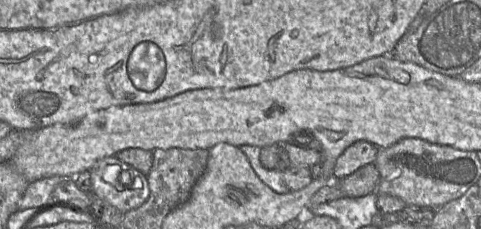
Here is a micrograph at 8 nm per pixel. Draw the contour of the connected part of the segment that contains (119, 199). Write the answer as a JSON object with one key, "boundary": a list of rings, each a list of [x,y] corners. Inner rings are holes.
{"boundary":[[[115,156],[98,161],[89,172],[90,193],[122,213],[140,207],[149,197],[147,177]]]}

